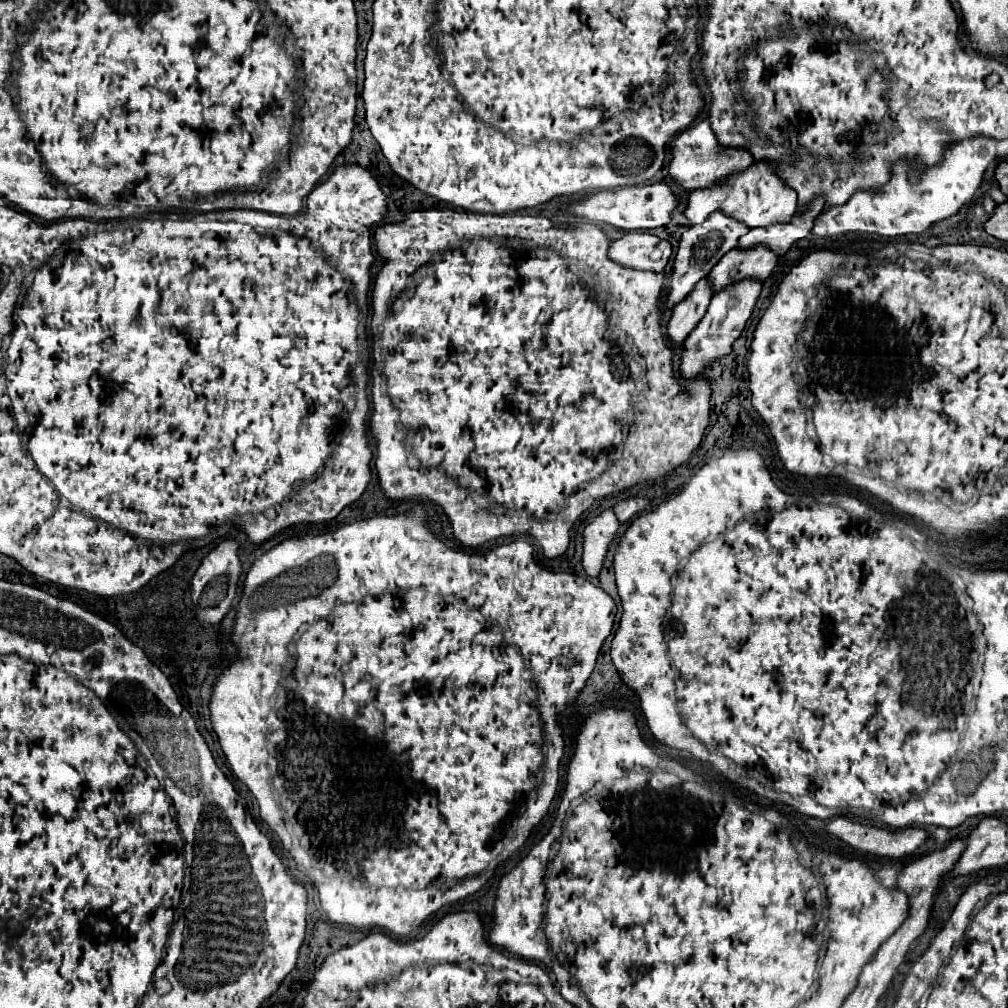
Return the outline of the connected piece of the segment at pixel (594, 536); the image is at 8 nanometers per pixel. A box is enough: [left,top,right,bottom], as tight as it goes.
[583,509,621,577]

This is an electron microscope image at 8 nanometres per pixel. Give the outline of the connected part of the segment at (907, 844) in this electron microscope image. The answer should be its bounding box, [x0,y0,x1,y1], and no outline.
[827,817,929,857]

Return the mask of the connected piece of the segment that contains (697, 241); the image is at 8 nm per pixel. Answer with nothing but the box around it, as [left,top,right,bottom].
[665,211,749,305]

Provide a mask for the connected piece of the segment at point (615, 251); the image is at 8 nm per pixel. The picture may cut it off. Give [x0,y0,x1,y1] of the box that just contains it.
[609,231,671,271]

